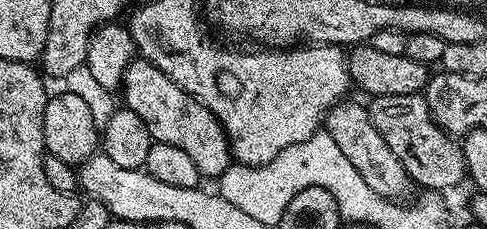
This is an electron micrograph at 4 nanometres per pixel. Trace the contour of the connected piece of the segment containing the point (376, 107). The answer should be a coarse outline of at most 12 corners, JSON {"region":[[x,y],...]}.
{"region":[[423,93],[371,97],[373,127],[416,186],[467,177]]}

